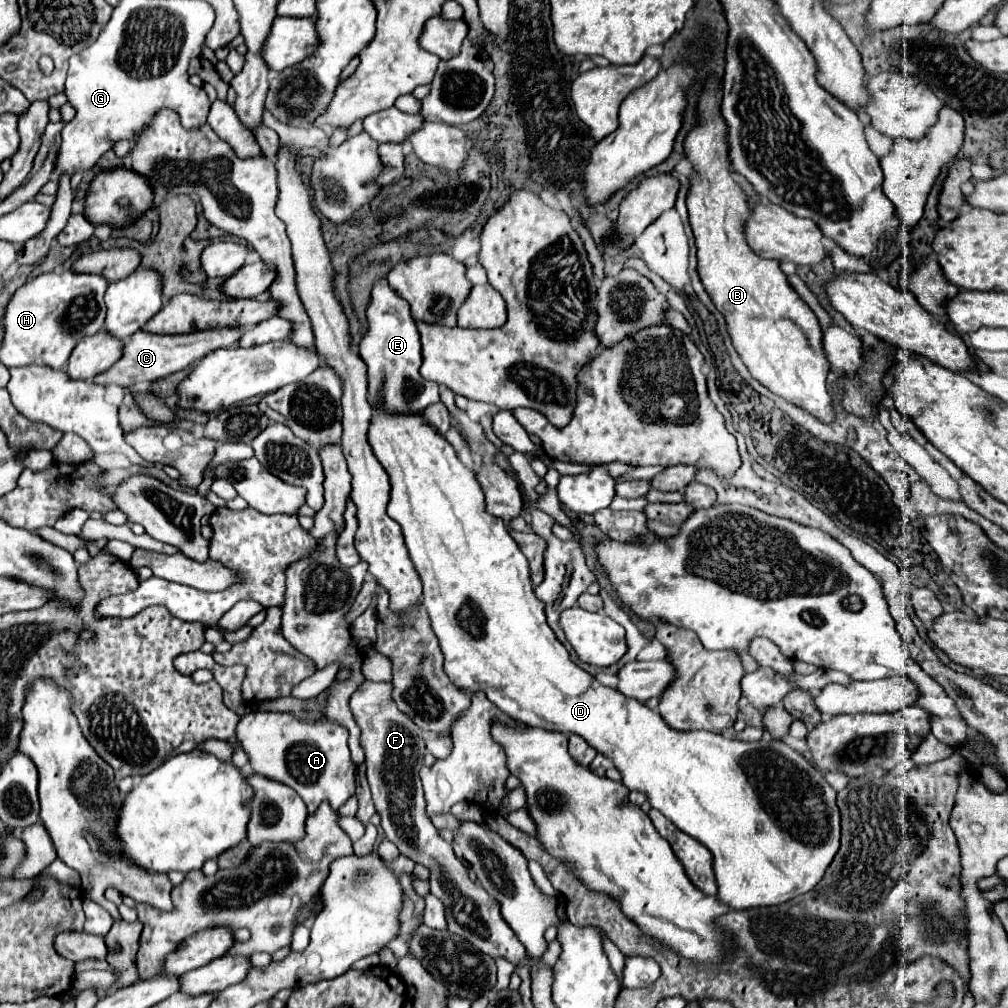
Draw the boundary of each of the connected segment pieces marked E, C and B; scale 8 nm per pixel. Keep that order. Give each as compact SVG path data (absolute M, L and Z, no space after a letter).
M387 279L375 283L367 307L369 331L365 333L359 355L369 367L367 399L371 407L383 407L391 415L415 415L439 401L439 385L421 377L421 341L417 325L409 315L409 305L389 287Z
M241 327L201 329L199 333L185 333L185 335L175 335L175 337L159 337L155 333L139 331L127 341L123 357L111 369L99 373L93 381L99 383L99 385L115 383L115 385L121 385L121 387L131 387L139 381L157 381L157 379L163 379L171 373L177 373L177 371L189 367L195 361L201 361L207 353L211 353L215 349L237 345L241 335L243 335Z
M717 79L707 81L699 97L701 123L685 139L685 155L697 171L687 195L689 223L697 247L697 273L713 305L725 317L733 347L753 379L827 425L835 421L835 411L827 393L829 361L821 345L823 333L815 313L787 283L779 263L761 259L745 241L743 221L749 203L741 195L741 187L731 179L727 123L715 117L721 103L717 99L719 87Z

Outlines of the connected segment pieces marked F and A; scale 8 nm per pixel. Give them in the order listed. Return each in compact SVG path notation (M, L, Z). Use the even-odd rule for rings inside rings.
M365 681L351 697L351 711L363 731L361 741L365 749L367 781L371 785L373 803L377 813L381 813L381 827L391 843L415 863L421 863L429 869L429 887L435 897L439 897L447 909L449 933L471 941L481 953L497 959L507 959L515 969L521 963L527 963L529 953L521 941L517 941L513 929L501 917L499 903L485 893L485 889L471 883L467 869L455 857L451 843L439 837L431 819L427 817L423 787L419 779L419 769L423 765L425 741L423 731L409 721L395 705L391 697L391 683L371 683Z
M255 711L249 715L243 715L239 719L235 737L239 739L241 747L245 749L245 753L249 755L249 765L253 769L253 773L259 773L271 781L289 785L291 789L295 789L301 799L305 801L309 813L315 813L315 809L323 803L329 801L333 811L339 811L339 807L355 795L355 769L357 765L351 761L349 755L349 747L347 747L347 729L339 723L327 721L327 719L319 719L315 723L307 723L297 719L293 713L267 713L267 711Z

